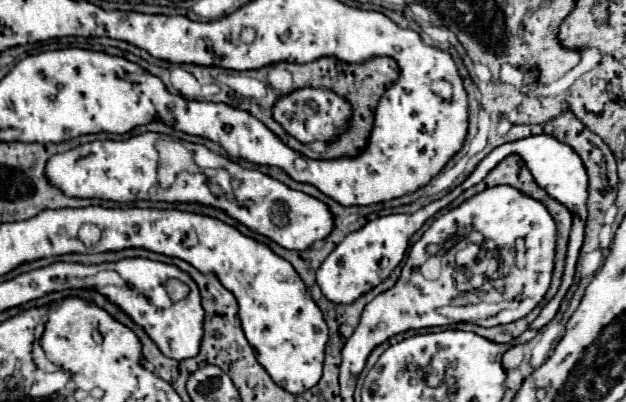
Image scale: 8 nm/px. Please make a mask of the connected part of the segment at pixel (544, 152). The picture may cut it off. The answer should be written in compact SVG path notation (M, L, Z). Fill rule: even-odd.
M529 136L529 138L523 138L523 140L515 140L515 142L507 142L505 144L505 158L509 154L519 154L529 172L533 174L535 182L551 196L555 198L557 202L565 204L573 216L577 216L577 220L573 222L573 228L571 228L571 236L569 236L569 250L567 250L567 264L565 264L565 272L563 272L561 286L559 286L559 292L555 294L555 298L551 302L547 302L547 306L541 310L541 314L533 320L531 328L535 330L541 330L545 324L551 322L551 318L557 314L557 310L560 309L561 302L565 297L565 292L569 290L569 286L573 284L573 276L575 276L575 264L577 264L577 258L579 258L579 252L581 252L581 246L583 246L583 240L585 240L585 220L587 220L587 172L585 172L585 166L581 162L581 158L575 154L575 150L563 142L559 142L557 138L553 136Z

